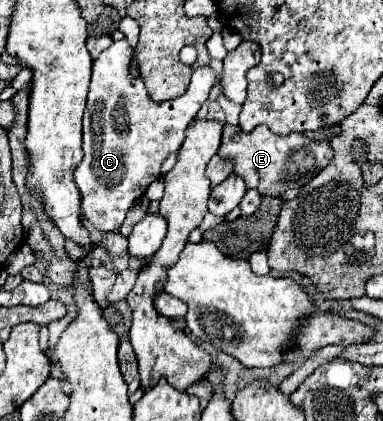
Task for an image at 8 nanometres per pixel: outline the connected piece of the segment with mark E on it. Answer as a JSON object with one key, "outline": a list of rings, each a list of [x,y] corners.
{"outline":[[[225,125],[223,141],[219,147],[221,157],[231,157],[235,161],[235,173],[247,183],[247,189],[259,189],[259,193],[279,197],[289,187],[303,187],[319,171],[323,171],[333,159],[333,149],[325,141],[311,141],[301,133],[291,133],[287,137],[275,135],[269,127],[259,125],[251,133],[243,133],[239,127]]]}

